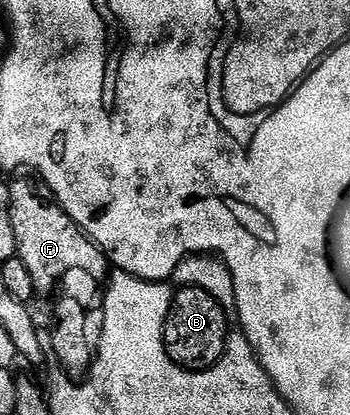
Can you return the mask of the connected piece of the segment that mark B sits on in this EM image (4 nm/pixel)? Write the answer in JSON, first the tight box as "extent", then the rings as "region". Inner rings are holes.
{"extent":[164,286,232,370],"region":[[[183,286],[175,293],[168,312],[164,328],[166,351],[183,370],[210,370],[224,356],[226,339],[232,333],[230,326],[232,322],[226,317],[224,308],[208,292],[203,288]]]}

